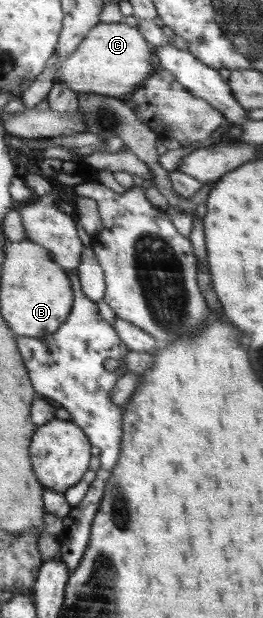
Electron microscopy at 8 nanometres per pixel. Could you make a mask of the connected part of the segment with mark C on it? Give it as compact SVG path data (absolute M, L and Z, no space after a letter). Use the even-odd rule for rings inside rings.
M124 20L116 23L100 22L87 33L78 48L62 60L55 73L55 81L77 94L100 93L116 98L116 95L135 91L136 85L148 78L150 65L152 53L136 27L129 26Z

